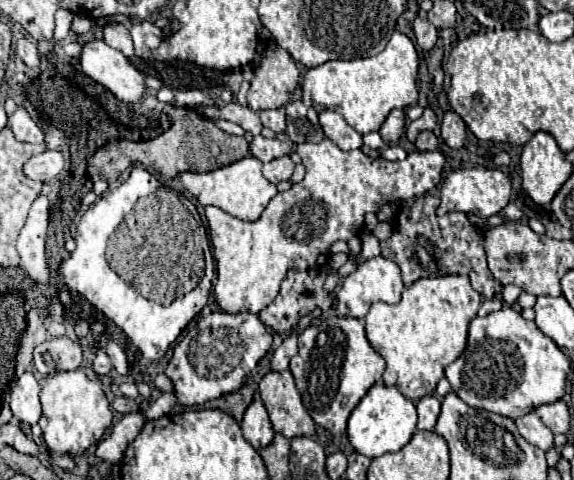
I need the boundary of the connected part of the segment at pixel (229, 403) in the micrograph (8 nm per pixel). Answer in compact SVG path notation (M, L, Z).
M232 392L232 394L224 394L224 396L216 398L216 400L212 400L208 406L224 410L226 414L234 416L240 422L244 412L246 412L246 408L248 408L248 402L244 400L244 396L240 392Z

